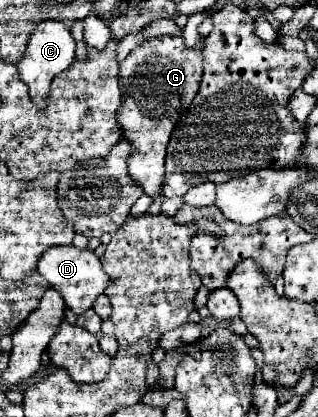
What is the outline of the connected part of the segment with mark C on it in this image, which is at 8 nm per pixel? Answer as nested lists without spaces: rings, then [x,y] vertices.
[[[57,20],[39,22],[37,28],[35,28],[35,32],[31,34],[31,40],[27,44],[25,56],[17,64],[19,78],[29,88],[31,102],[35,102],[35,106],[39,110],[45,108],[45,102],[47,102],[47,96],[49,96],[49,86],[51,86],[53,78],[57,74],[65,72],[71,66],[73,58],[75,58],[75,40],[73,40],[71,32],[65,28],[65,24],[57,22]]]

